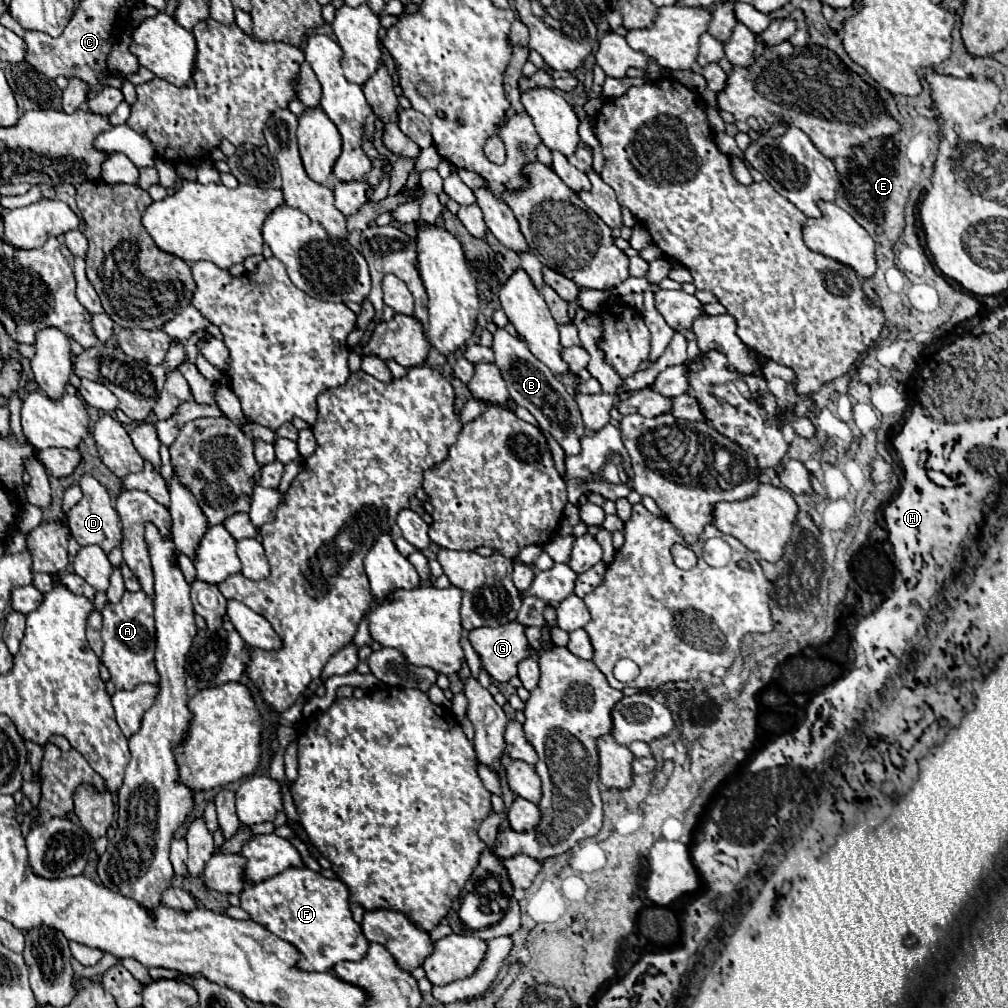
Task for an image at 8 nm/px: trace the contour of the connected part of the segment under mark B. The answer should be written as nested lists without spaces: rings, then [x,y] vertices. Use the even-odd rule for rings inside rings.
[[[498,328],[494,332],[494,344],[492,350],[496,354],[496,364],[502,368],[502,376],[508,384],[508,392],[510,398],[514,398],[520,406],[524,406],[536,420],[538,426],[548,432],[562,448],[568,456],[576,456],[580,454],[580,440],[586,434],[582,416],[580,416],[580,408],[574,400],[574,396],[570,396],[566,392],[566,388],[560,384],[560,380],[550,372],[550,368],[546,368],[546,364],[542,364],[528,348],[522,340],[510,336],[504,328]]]

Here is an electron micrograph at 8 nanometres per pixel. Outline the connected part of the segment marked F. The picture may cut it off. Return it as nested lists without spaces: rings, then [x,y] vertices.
[[[288,868],[264,882],[252,884],[240,894],[240,900],[254,922],[292,942],[302,952],[298,968],[306,972],[326,972],[338,962],[362,960],[368,952],[370,942],[352,918],[350,890],[342,880],[324,878],[310,868]]]

